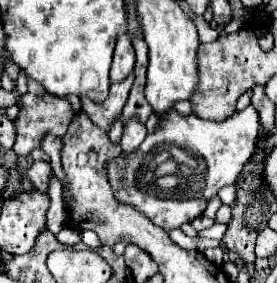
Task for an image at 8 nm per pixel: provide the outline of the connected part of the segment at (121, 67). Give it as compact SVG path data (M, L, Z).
M130 35L120 37L120 41L116 41L116 51L114 51L114 63L110 69L110 81L124 81L124 77L128 77L134 71L134 47L130 41Z

